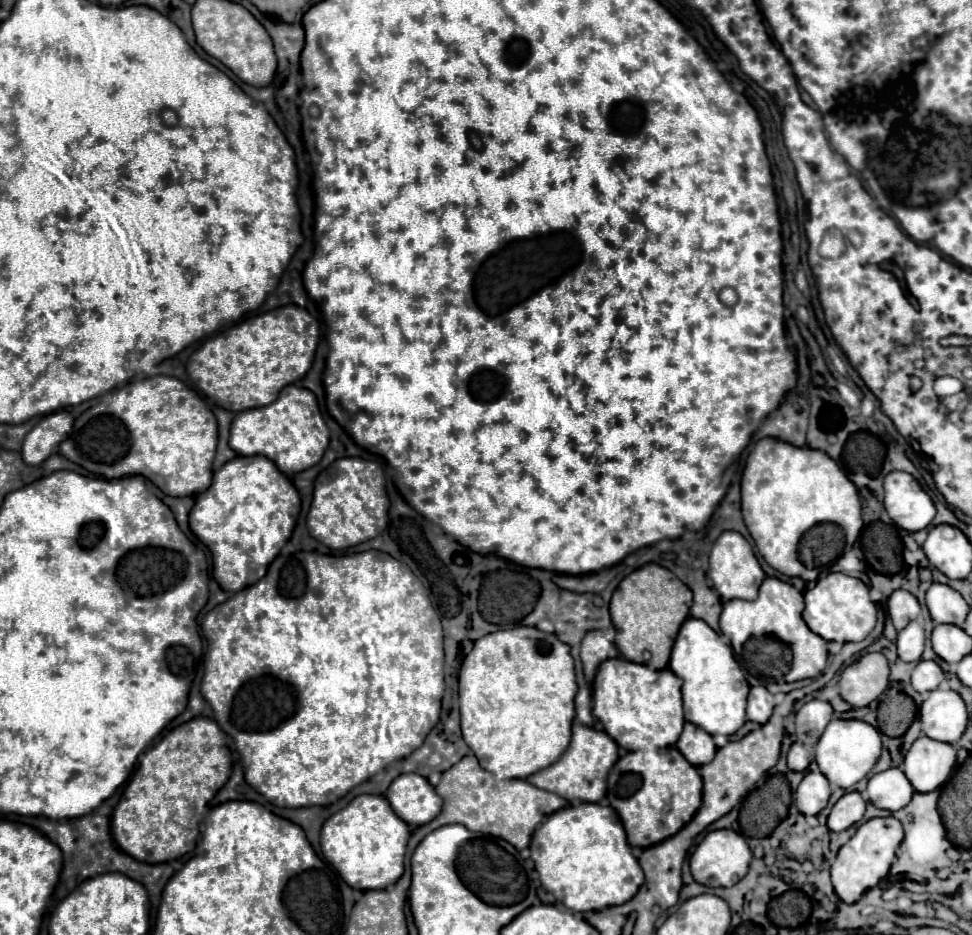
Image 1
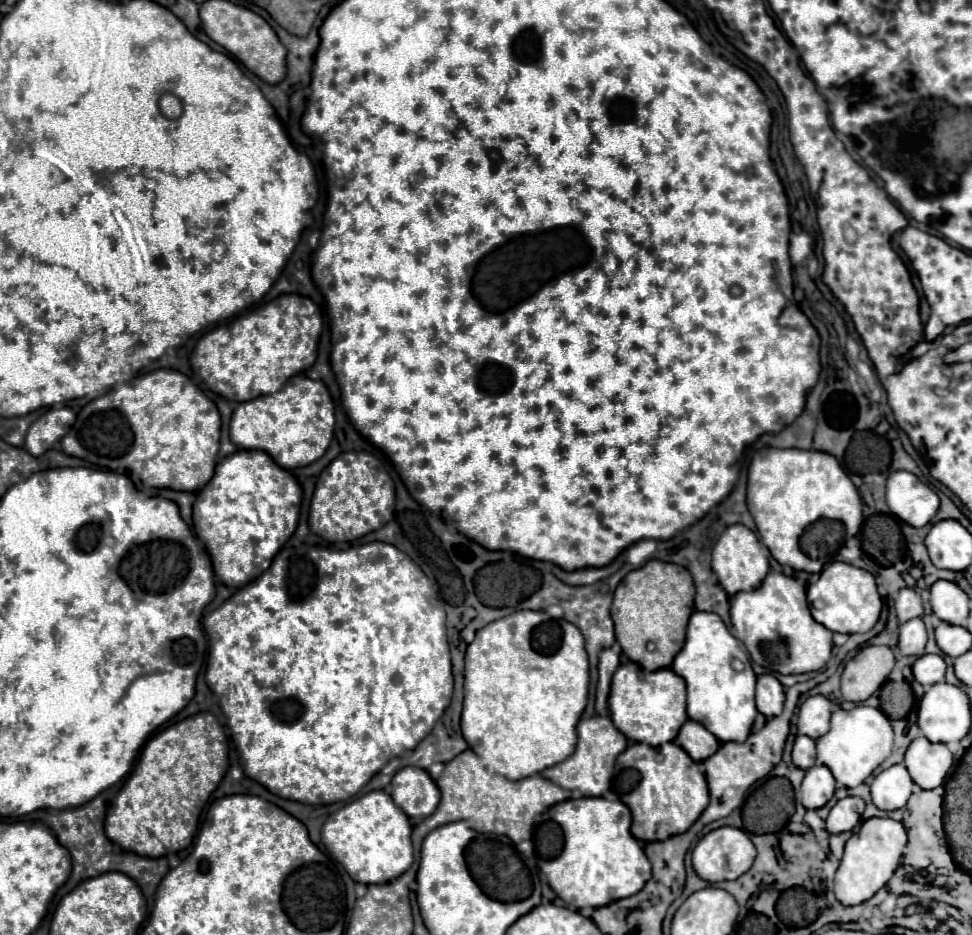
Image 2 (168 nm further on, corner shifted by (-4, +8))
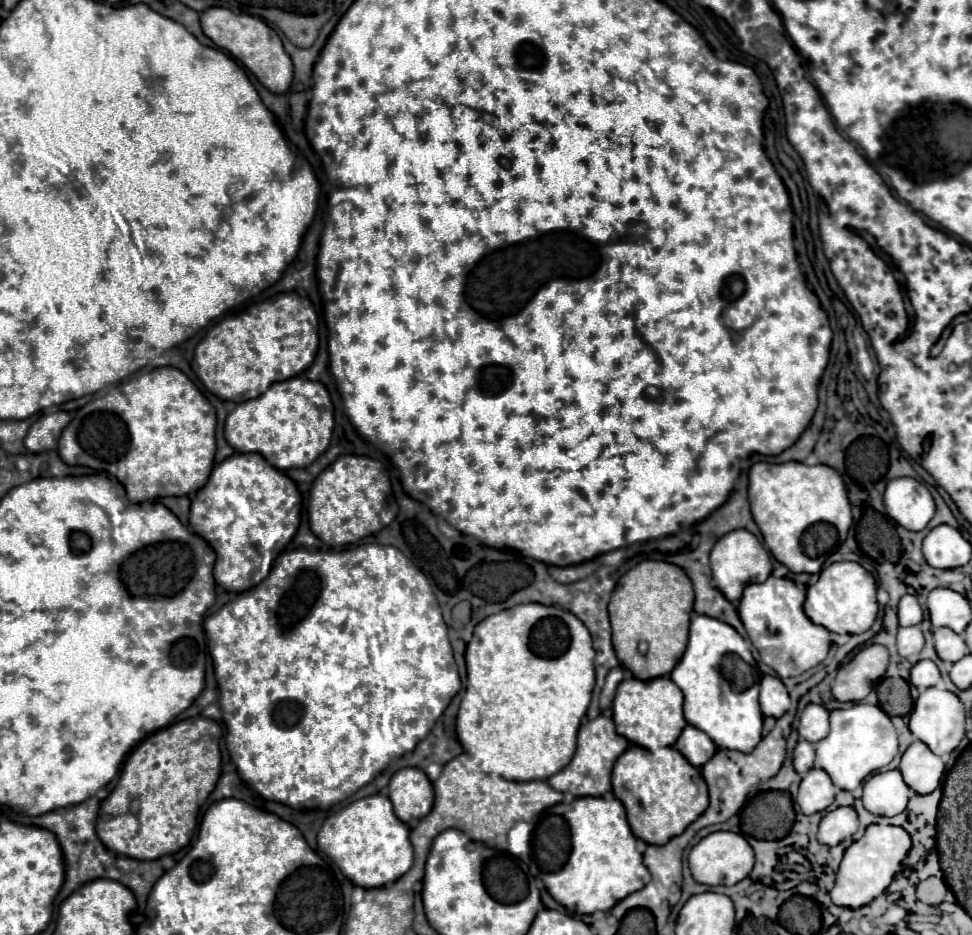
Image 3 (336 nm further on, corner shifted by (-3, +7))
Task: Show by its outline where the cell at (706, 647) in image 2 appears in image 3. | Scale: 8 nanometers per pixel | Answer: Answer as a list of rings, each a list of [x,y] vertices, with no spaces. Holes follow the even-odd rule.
[[[697,614],[691,618],[693,632],[689,626],[689,644],[679,660],[679,664],[669,674],[671,680],[681,688],[685,694],[685,718],[691,726],[703,730],[717,748],[737,750],[737,752],[751,752],[759,740],[763,730],[763,714],[759,710],[759,682],[755,672],[731,672],[727,678],[721,674],[721,660],[725,654],[735,654],[745,662],[753,662],[753,654],[749,644],[733,630],[733,626]],[[749,676],[749,678],[747,678]],[[731,678],[731,680],[729,680]],[[729,680],[729,682],[727,682]]]

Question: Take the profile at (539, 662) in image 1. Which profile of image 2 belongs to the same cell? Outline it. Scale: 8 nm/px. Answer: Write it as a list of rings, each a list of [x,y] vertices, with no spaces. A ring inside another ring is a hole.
[[[514,611],[512,615],[478,629],[476,639],[468,645],[464,711],[460,723],[462,735],[468,747],[492,773],[506,779],[536,775],[574,753],[578,741],[576,723],[588,703],[588,685],[588,653],[580,629],[566,619],[550,617],[546,611]]]

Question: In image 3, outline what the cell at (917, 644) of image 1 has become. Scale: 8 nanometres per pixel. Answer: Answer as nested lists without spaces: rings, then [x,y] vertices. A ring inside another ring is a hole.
[[[907,626],[907,628],[899,628],[897,632],[897,652],[899,656],[907,658],[913,654],[919,654],[923,648],[925,640],[923,640],[923,632],[919,626]]]

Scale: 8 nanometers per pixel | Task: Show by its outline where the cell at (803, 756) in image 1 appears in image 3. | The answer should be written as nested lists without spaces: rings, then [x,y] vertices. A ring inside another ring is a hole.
[[[799,740],[793,750],[793,766],[797,774],[805,776],[813,768],[813,762],[815,762],[815,746],[811,742]]]

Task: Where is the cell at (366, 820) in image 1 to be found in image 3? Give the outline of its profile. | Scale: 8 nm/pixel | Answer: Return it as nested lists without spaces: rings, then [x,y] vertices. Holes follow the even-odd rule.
[[[381,794],[355,800],[343,810],[331,814],[319,830],[317,844],[353,884],[363,888],[379,888],[387,882],[395,882],[413,864],[409,828],[393,814],[389,798]]]

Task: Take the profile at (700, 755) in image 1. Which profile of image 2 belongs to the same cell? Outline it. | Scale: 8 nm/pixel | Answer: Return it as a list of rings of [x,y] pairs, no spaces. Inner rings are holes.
[[[686,721],[676,737],[676,743],[686,749],[686,753],[696,761],[704,761],[706,757],[714,755],[720,747],[720,741],[706,729],[702,727],[698,721]]]

